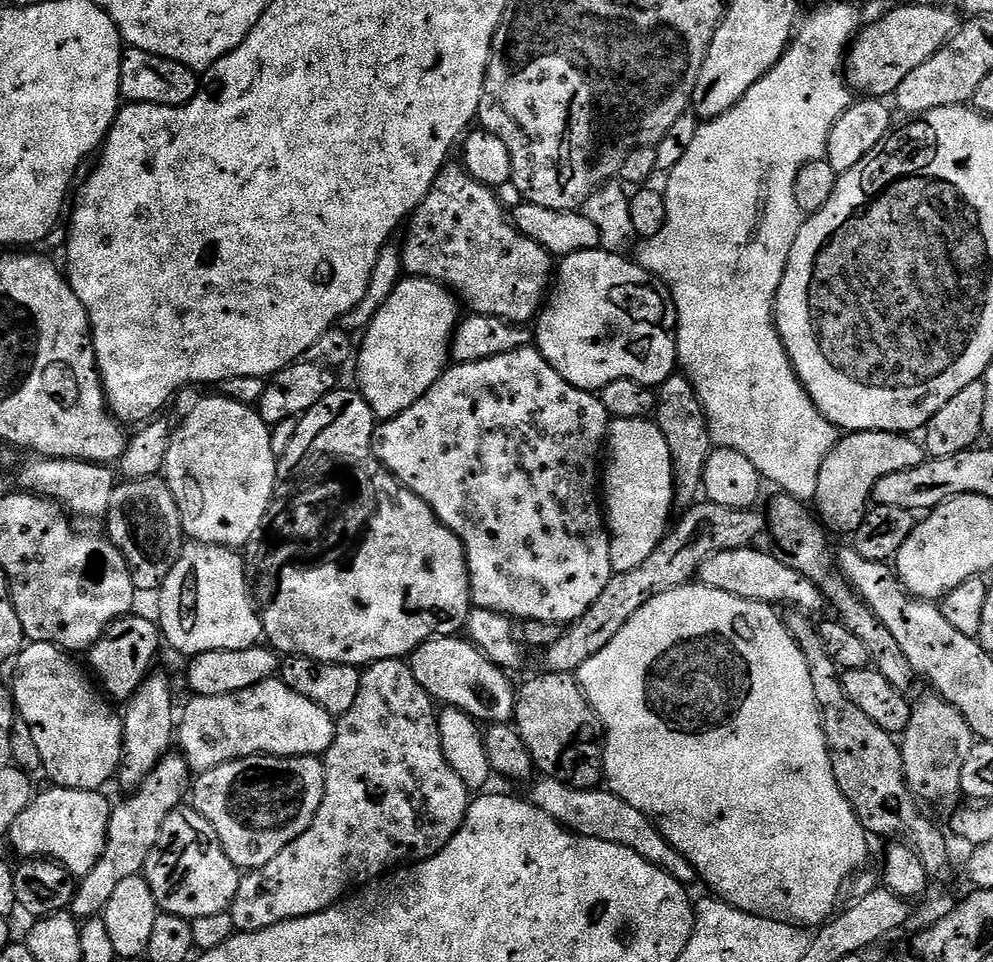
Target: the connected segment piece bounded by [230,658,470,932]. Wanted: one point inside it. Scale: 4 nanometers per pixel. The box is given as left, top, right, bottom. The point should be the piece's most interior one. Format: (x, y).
(390, 799)

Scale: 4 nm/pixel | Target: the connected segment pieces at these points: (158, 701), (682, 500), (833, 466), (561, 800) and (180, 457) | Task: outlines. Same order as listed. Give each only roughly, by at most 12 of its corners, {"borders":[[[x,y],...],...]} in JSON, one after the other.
{"borders":[[[153,671],[127,701],[118,781],[131,794],[178,728],[172,684]],[[683,374],[655,389],[654,419],[670,446],[675,507],[701,499],[714,450]],[[903,433],[839,437],[812,502],[833,535],[855,535],[873,486],[921,465]],[[538,780],[531,803],[577,836],[634,850],[692,886],[688,859],[630,802]],[[200,396],[162,479],[189,541],[240,550],[278,487],[255,407]]]}

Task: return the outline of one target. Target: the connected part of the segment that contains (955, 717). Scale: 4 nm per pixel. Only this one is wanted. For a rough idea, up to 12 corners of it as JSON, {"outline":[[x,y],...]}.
{"outline":[[941,696],[912,704],[899,741],[913,796],[961,795],[974,737]]}

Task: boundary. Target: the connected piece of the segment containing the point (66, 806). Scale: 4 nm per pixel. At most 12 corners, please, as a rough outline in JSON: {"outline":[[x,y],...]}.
{"outline":[[49,787],[6,840],[82,878],[102,858],[103,791]]}

